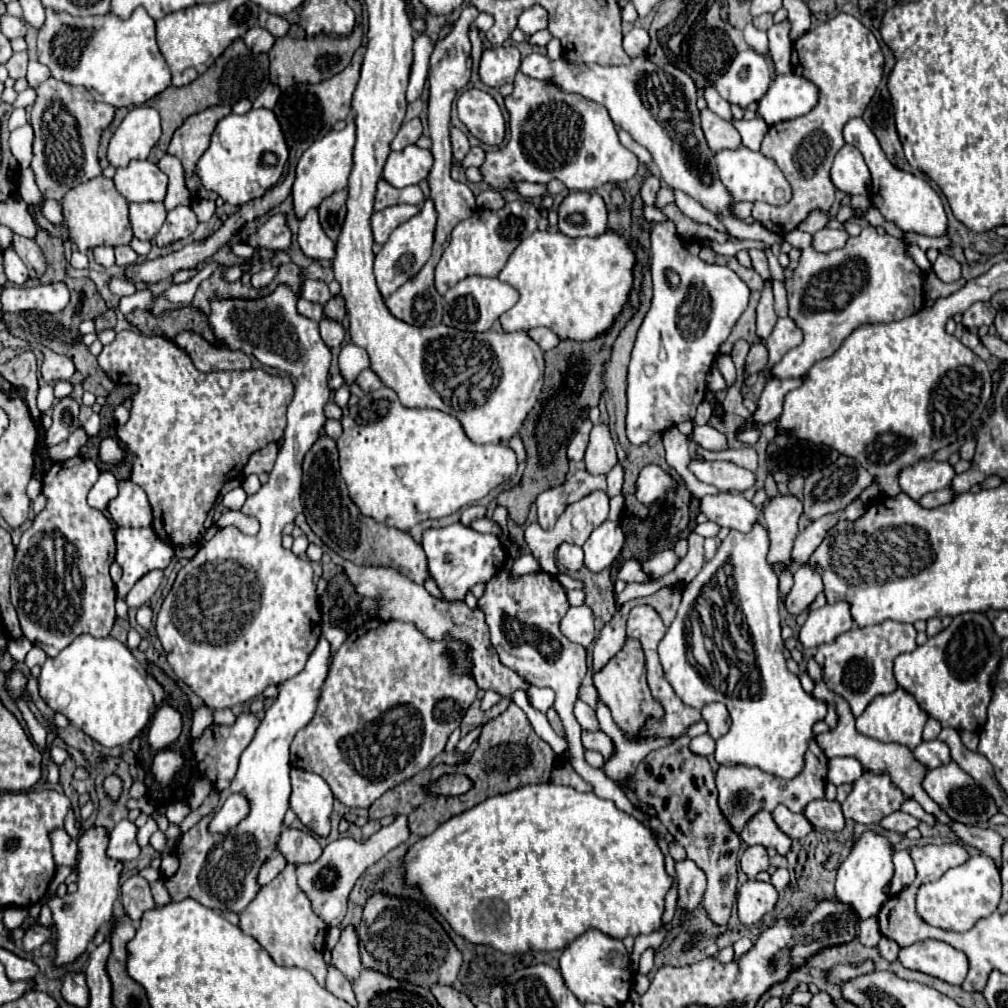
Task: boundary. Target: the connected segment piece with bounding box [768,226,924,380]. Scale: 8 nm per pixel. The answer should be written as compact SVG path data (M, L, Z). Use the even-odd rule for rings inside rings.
M866 226L860 236L856 238L848 238L848 244L840 250L832 250L832 252L818 252L812 248L812 236L802 232L802 230L794 230L788 232L784 236L786 242L790 242L794 248L798 248L802 252L798 268L794 270L794 278L786 280L786 292L788 292L788 304L790 304L790 318L794 318L794 322L798 324L798 328L802 328L804 332L804 342L796 348L792 348L790 352L786 352L786 356L774 364L774 368L770 368L768 372L778 378L798 378L804 376L808 372L808 368L822 360L832 356L842 340L846 336L850 336L850 332L860 326L860 324L878 324L878 322L892 322L892 320L902 320L914 312L920 312L924 306L924 294L922 294L922 270L912 262L912 258L906 252L906 246L902 240L890 236L890 234L878 234L872 226Z

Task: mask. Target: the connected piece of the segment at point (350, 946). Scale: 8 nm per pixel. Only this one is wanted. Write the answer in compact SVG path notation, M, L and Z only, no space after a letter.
M352 926L342 930L342 936L336 948L332 950L330 966L338 968L350 982L358 980L362 972L362 962L360 962L360 952L358 952L358 936Z

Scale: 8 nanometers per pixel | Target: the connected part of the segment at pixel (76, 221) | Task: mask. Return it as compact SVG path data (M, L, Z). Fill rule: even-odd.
M96 176L84 184L74 186L62 200L64 220L70 232L70 240L78 246L78 250L86 252L96 246L120 246L130 244L134 238L132 226L128 220L128 202L116 190L114 182L106 176Z

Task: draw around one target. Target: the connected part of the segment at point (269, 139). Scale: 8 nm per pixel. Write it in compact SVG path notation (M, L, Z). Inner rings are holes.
M250 110L242 116L230 114L222 118L212 134L212 144L204 152L198 162L198 176L206 190L216 192L224 202L232 206L242 206L254 198L262 198L268 188L272 188L284 170L288 160L286 138L282 136L282 128L272 110ZM264 152L276 154L276 164L264 164Z

